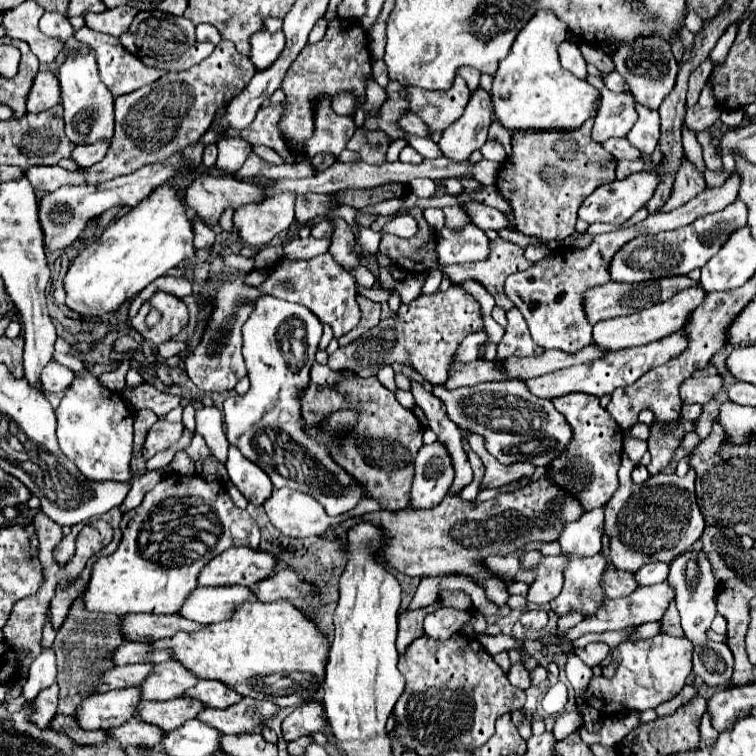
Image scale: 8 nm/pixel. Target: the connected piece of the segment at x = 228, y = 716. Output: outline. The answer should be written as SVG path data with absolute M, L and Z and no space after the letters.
M244 697L240 703L230 705L226 709L204 709L198 719L216 727L224 735L242 735L268 723L270 719L274 719L276 713L278 705Z

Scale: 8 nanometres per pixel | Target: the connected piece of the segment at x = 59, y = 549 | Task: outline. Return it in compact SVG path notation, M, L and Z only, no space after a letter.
M83 522L72 526L72 533L66 535L66 537L62 537L62 541L54 547L54 553L52 553L52 555L54 555L54 559L56 559L58 563L68 561L68 559L74 557L74 539L76 539L78 531L81 531L83 526Z

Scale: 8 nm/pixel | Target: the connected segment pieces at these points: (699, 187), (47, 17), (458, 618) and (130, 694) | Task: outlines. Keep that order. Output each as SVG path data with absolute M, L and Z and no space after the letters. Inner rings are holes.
M684 159L684 163L680 165L680 169L676 171L676 179L674 179L674 187L672 187L672 195L666 201L666 205L662 207L662 211L672 211L680 205L684 205L686 201L694 199L698 193L702 193L706 189L704 183L704 175Z
M44 13L40 19L40 31L48 37L60 39L62 43L74 39L74 33L76 33L70 19L62 13Z
M438 609L424 619L424 631L432 639L448 639L450 635L458 633L460 627L466 623L470 623L478 633L484 633L488 627L484 615L478 611L472 615L458 609Z
M138 687L96 693L82 701L76 719L84 729L114 729L114 725L134 719L134 713L138 713L138 701L142 701Z

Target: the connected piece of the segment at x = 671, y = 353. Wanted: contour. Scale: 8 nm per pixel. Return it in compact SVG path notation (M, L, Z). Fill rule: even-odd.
M678 331L662 341L644 345L644 347L630 347L630 349L620 349L620 351L610 351L604 359L594 361L590 365L576 365L576 367L566 367L554 373L546 373L542 377L534 377L530 381L524 381L526 387L530 389L530 393L534 393L536 397L542 399L554 399L554 397L562 397L564 393L588 393L588 395L608 395L612 393L616 387L626 387L632 385L634 381L638 381L646 371L664 365L666 361L670 361L672 357L680 355L686 349L686 337L684 331Z

